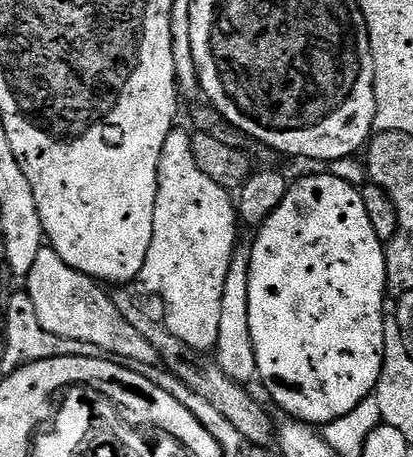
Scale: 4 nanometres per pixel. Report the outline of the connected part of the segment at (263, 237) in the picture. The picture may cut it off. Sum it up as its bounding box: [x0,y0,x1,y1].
[249,173,387,427]

